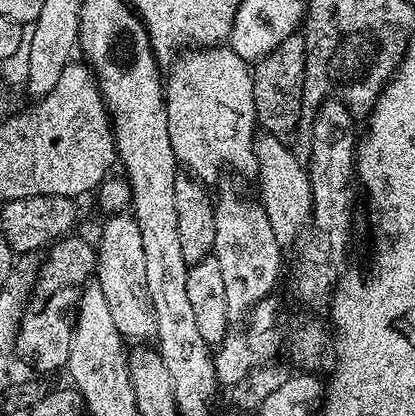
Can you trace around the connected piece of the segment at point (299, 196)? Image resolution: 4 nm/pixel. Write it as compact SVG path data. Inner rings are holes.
M260 133L256 137L256 175L258 180L260 179L258 199L264 204L266 217L270 217L270 227L274 229L274 237L281 249L291 248L299 239L301 231L312 222L312 190L308 168L298 161L291 146L281 136Z

